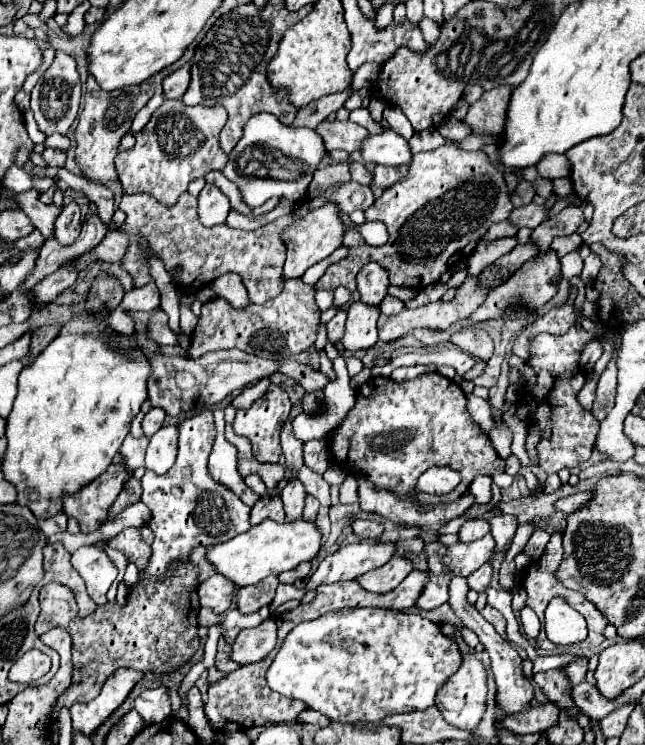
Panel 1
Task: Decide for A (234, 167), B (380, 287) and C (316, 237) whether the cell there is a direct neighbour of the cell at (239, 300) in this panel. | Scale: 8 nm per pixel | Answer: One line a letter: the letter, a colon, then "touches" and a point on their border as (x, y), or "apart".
A: apart
B: apart
C: apart

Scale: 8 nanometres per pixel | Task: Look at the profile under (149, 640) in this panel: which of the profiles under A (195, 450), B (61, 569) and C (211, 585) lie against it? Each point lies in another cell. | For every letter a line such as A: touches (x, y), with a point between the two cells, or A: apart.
A: touches (169, 573)
B: touches (74, 598)
C: touches (198, 595)

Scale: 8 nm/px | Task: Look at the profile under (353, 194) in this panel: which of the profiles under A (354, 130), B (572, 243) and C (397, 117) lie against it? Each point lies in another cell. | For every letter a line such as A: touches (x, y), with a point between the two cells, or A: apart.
A: apart
B: apart
C: apart

